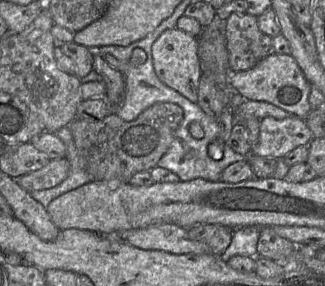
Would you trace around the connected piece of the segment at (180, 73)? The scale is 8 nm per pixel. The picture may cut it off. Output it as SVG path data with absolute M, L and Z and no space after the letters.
M175 27L165 30L152 45L154 70L161 82L197 103L201 78L198 41L193 35Z

